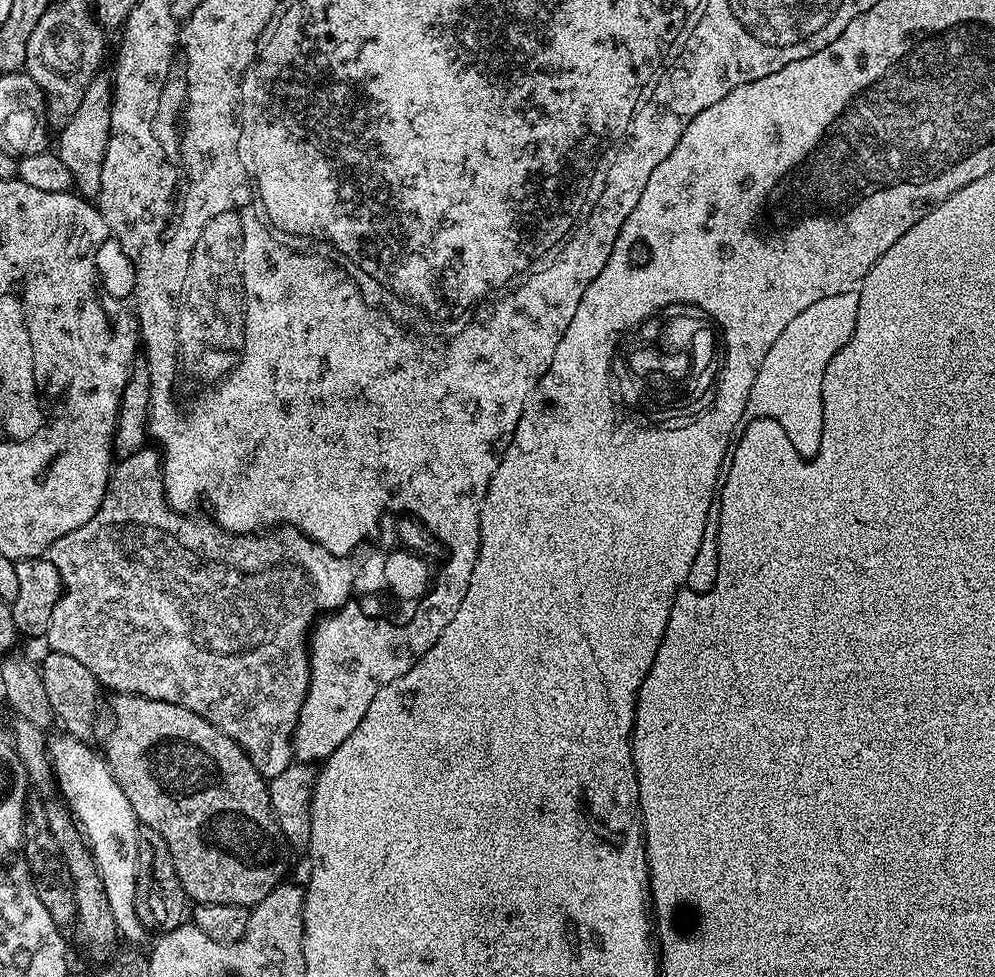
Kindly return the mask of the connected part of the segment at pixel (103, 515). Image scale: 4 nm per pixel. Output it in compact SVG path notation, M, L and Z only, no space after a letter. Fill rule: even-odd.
M139 455L121 459L109 475L108 488L104 492L98 510L90 518L90 522L78 526L78 530L70 530L70 534L62 534L62 538L58 538L47 550L46 558L56 567L62 585L58 602L52 607L50 614L46 633L47 647L58 654L70 654L70 658L74 658L74 662L82 662L82 666L86 666L86 670L90 670L90 674L94 674L103 687L105 684L106 687L113 688L111 690L113 693L126 696L145 696L151 700L170 702L198 714L206 722L213 724L222 734L229 736L234 743L239 744L240 749L247 754L250 762L265 781L273 780L278 774L282 774L282 770L286 770L288 764L293 763L292 731L296 729L296 719L300 717L302 702L308 693L312 668L310 665L306 668L300 668L300 660L296 660L296 668L292 668L292 664L288 664L288 660L272 660L272 664L264 664L264 660L256 660L256 664L252 664L252 660L248 660L248 664L232 664L232 656L236 656L236 652L232 652L232 632L236 632L236 624L232 624L232 620L236 620L236 616L240 616L240 620L248 620L248 624L240 624L240 632L244 632L244 628L248 628L248 656L252 656L252 652L256 652L256 656L272 656L272 652L280 652L280 648L276 648L276 644L280 644L280 636L284 636L284 632L292 632L292 628L288 628L288 624L280 624L280 592L288 592L288 584L284 584L284 580L288 580L288 572L280 572L280 560L292 560L292 556L288 556L288 552L292 552L292 528L280 526L260 535L233 534L212 523L208 528L208 572L198 572L198 574L190 572L188 574L188 572L176 570L182 566L164 564L162 556L152 554L152 544L158 542L162 536L160 536L160 530L156 530L156 534L152 534L150 522L156 516L164 520L164 516L169 516L172 509L168 507L162 495L161 481L157 477L156 480L152 477L151 466L140 464L140 459ZM264 556L268 556L268 572L264 572L264 568L260 568L260 560L264 560ZM236 596L240 596L240 604L244 604L244 612L236 612Z

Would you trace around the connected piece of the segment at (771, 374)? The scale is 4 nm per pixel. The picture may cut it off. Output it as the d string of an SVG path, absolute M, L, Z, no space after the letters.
M856 292L834 294L806 306L798 318L794 318L778 342L770 346L762 366L758 366L758 378L750 386L750 398L740 419L740 428L768 420L778 422L785 437L791 439L800 450L804 462L815 463L822 459L823 431L826 430L824 413L824 375L830 358L850 342L854 326L858 322L858 295Z

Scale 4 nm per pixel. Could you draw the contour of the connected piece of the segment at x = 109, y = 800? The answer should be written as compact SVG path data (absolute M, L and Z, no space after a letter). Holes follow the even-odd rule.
M66 733L64 756L56 762L48 762L51 773L62 794L66 810L76 824L84 844L91 852L91 856L99 870L100 881L106 892L107 902L110 905L111 917L117 920L134 920L139 913L132 905L130 907L131 877L125 865L114 863L114 852L124 850L128 846L127 838L134 837L140 828L139 820L133 812L133 807L123 794L108 768L107 761L96 749L92 750L82 742L77 735ZM116 876L126 876L123 880L116 880Z

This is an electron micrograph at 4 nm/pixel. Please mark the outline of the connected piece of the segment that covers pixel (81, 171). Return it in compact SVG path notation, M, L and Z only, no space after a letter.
M97 74L86 86L86 94L82 94L82 102L78 102L78 110L74 110L74 118L59 129L60 161L70 170L72 188L85 198L96 198L102 186L102 162L106 158L106 146L110 138L110 118L112 117L112 81L104 74Z

